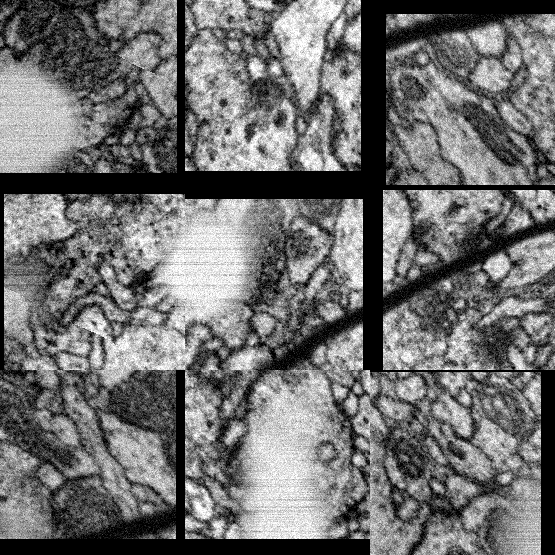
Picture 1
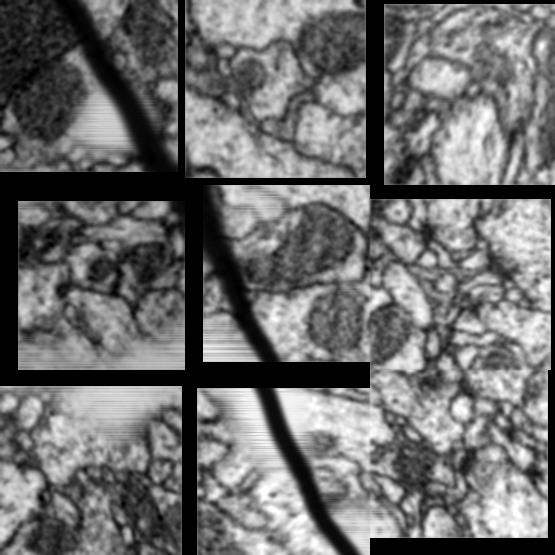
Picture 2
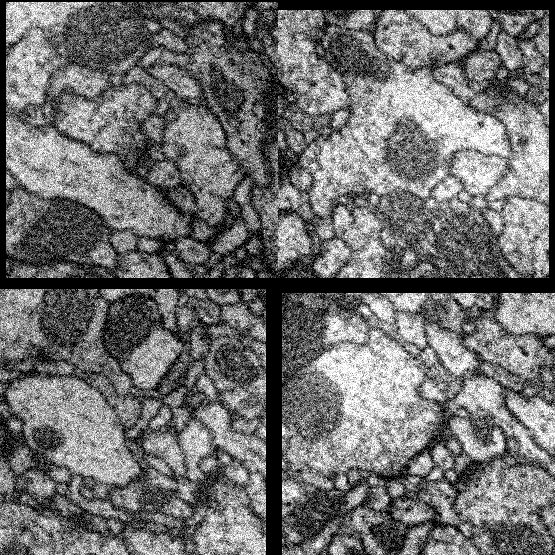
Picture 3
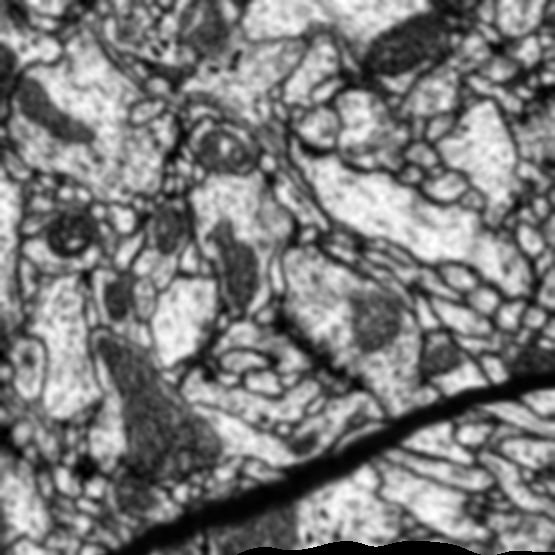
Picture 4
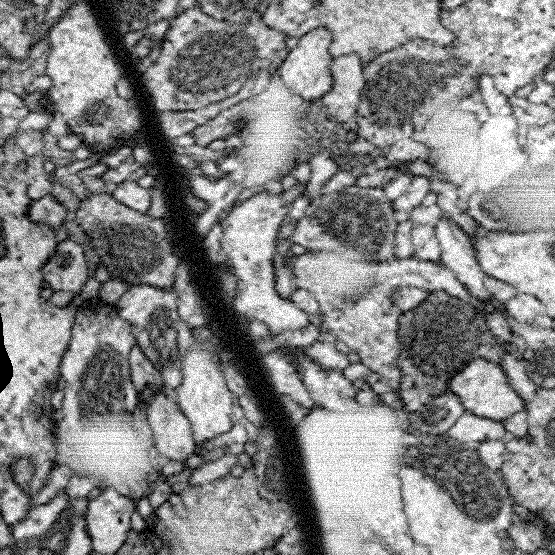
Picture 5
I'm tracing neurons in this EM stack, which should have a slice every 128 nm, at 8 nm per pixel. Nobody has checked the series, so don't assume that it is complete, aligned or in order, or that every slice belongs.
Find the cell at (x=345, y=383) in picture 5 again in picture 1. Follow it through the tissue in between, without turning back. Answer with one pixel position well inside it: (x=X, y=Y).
(x=313, y=155)

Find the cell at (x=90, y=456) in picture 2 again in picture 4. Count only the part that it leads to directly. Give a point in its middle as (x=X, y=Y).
(x=152, y=424)

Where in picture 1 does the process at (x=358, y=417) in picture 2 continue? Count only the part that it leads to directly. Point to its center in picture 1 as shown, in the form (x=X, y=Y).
(x=496, y=163)

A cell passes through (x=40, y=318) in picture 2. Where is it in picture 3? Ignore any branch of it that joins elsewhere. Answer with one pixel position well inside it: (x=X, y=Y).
(x=290, y=23)

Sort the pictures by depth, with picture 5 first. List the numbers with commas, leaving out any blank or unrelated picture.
5, 1, 4, 3, 2

